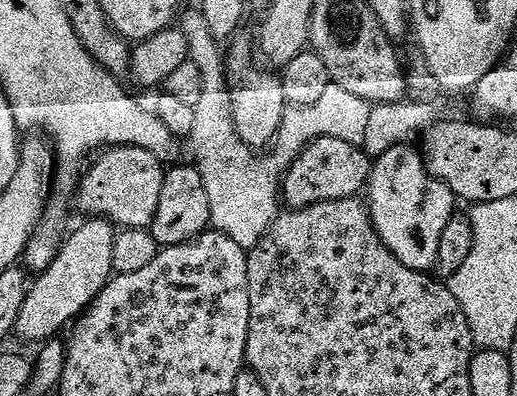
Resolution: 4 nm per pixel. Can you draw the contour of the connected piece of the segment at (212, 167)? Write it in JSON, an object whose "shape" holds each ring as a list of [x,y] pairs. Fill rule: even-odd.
{"shape":[[[201,21],[188,27],[188,34],[189,62],[200,69],[200,81],[204,85],[200,101],[194,107],[196,122],[188,146],[194,150],[193,162],[200,177],[204,177],[213,230],[232,237],[236,245],[249,253],[265,237],[280,214],[280,188],[286,170],[294,164],[296,157],[300,157],[308,144],[315,143],[320,137],[340,137],[340,141],[360,145],[364,141],[371,104],[330,82],[316,105],[287,106],[276,142],[265,153],[255,153],[243,145],[234,128],[223,44],[208,33],[208,25]]]}

